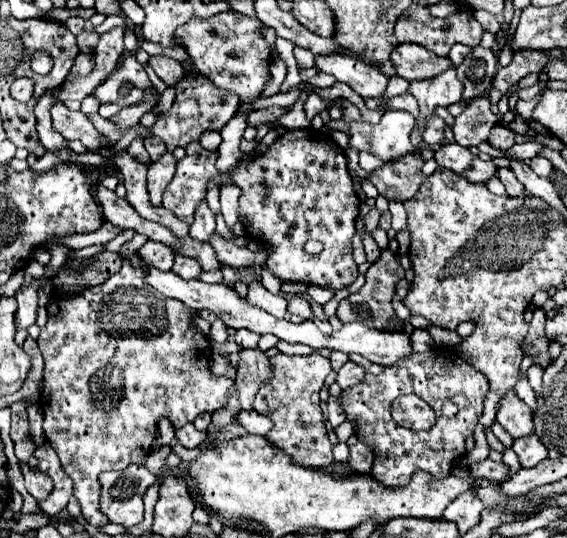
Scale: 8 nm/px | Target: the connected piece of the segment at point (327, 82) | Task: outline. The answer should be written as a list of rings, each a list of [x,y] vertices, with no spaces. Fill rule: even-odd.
[[[319,71],[313,79],[307,81],[308,84],[318,88],[329,88],[336,82],[337,81],[334,76],[323,73],[321,71]]]

